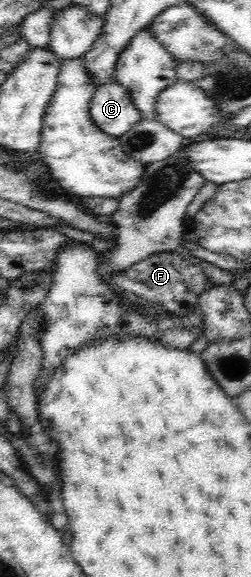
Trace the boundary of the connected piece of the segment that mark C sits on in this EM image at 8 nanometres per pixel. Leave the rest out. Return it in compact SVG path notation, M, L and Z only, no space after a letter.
M115 78L100 84L90 103L91 121L113 137L120 138L142 119L129 89Z

